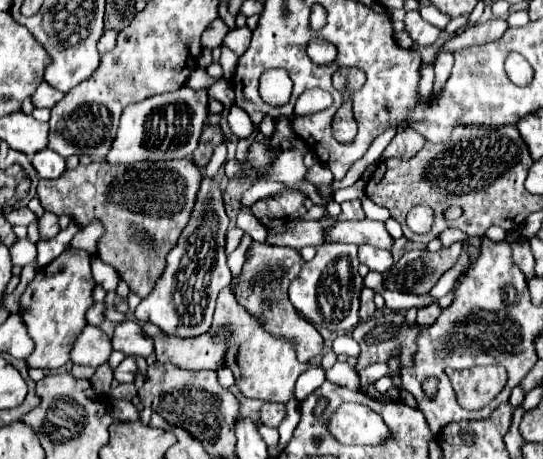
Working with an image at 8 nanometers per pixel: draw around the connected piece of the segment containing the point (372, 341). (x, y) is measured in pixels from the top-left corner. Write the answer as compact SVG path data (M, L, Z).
M390 313L382 317L372 317L364 323L358 323L354 327L352 337L360 345L360 355L358 355L358 365L356 371L372 365L372 363L386 363L390 351L398 345L402 345L402 365L412 363L412 355L416 351L416 335L422 327L408 329L404 325L404 315L402 313Z

